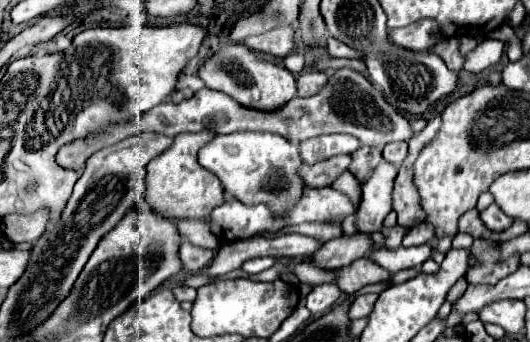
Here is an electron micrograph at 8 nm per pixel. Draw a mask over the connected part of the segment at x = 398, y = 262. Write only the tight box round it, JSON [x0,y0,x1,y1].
[368,244,432,274]

